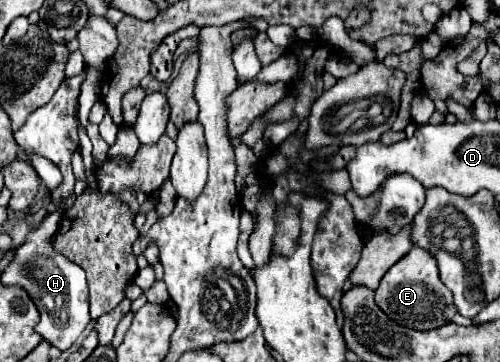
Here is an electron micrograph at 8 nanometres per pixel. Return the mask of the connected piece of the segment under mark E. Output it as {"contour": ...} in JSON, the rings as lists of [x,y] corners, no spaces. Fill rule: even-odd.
{"contour":[[[412,248],[382,276],[380,286],[374,292],[374,300],[378,308],[386,316],[390,316],[390,320],[412,330],[440,328],[448,324],[450,318],[456,314],[456,308],[452,304],[452,294],[438,276],[438,266],[434,256],[422,248]]]}

